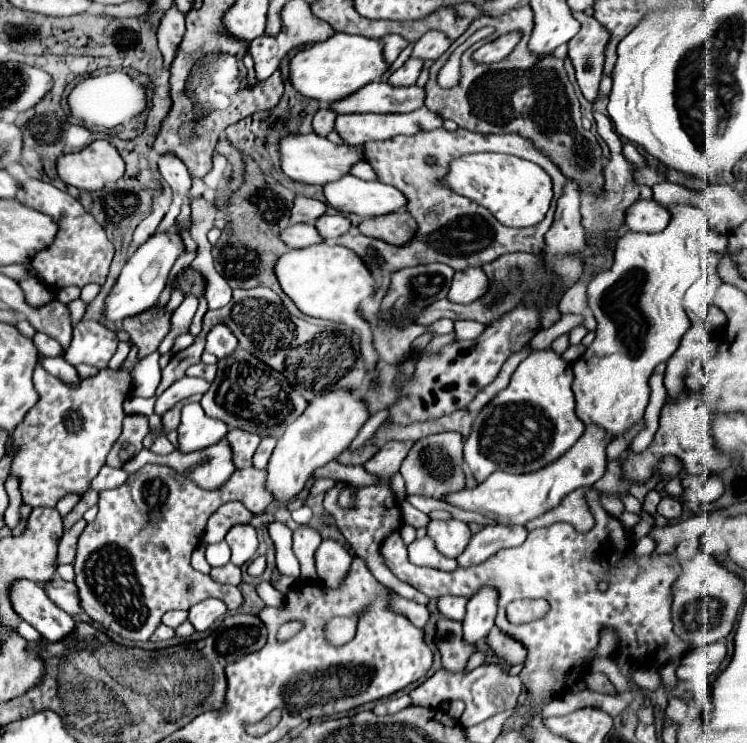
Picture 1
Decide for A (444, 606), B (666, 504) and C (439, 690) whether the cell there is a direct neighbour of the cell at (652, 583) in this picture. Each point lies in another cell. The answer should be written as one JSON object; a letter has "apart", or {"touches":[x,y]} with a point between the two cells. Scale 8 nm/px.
{"A":{"touches":[453,595]},"B":"apart","C":{"touches":[521,681]}}

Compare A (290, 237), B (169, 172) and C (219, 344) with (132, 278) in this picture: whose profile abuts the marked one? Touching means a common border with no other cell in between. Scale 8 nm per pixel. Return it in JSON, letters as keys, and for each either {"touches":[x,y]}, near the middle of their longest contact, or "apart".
{"A":"apart","B":{"touches":[166,229]},"C":"apart"}

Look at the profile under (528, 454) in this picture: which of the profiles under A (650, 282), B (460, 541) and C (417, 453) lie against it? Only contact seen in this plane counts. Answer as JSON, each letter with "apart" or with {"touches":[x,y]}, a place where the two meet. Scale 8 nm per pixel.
{"A":{"touches":[574,397]},"B":"apart","C":{"touches":[464,459]}}

